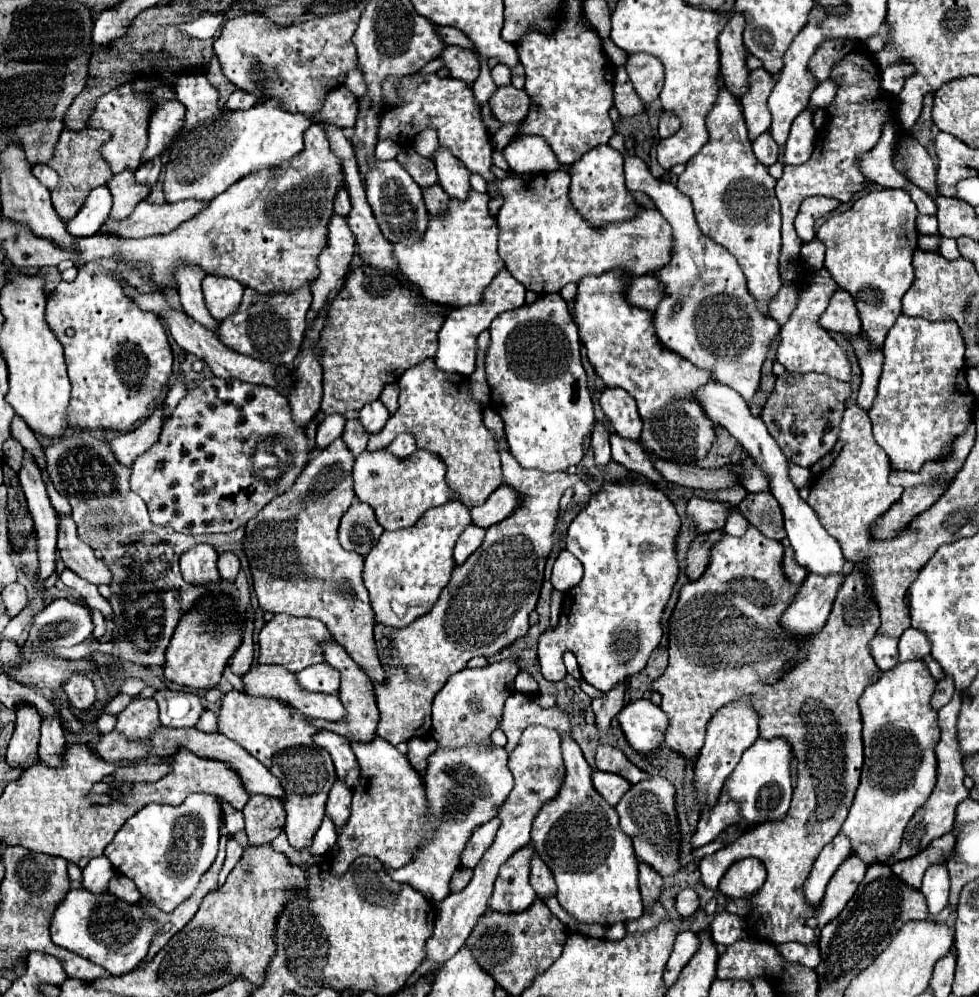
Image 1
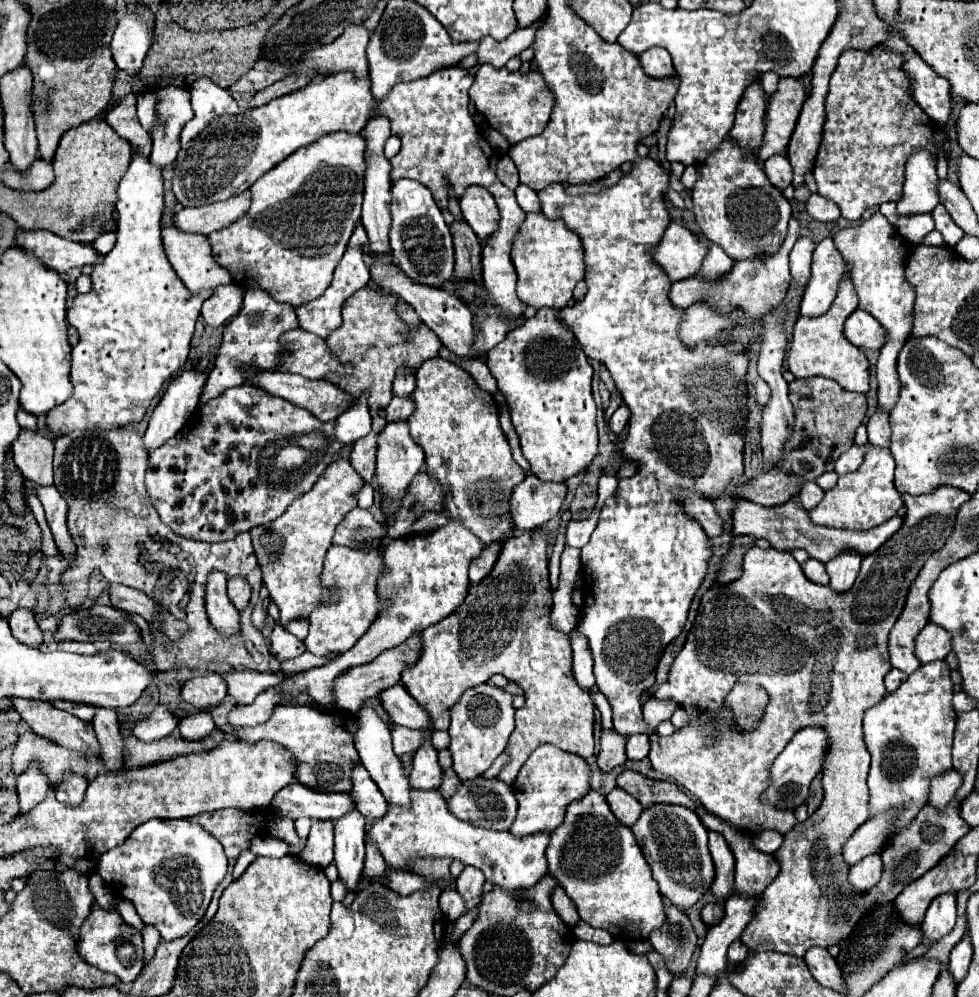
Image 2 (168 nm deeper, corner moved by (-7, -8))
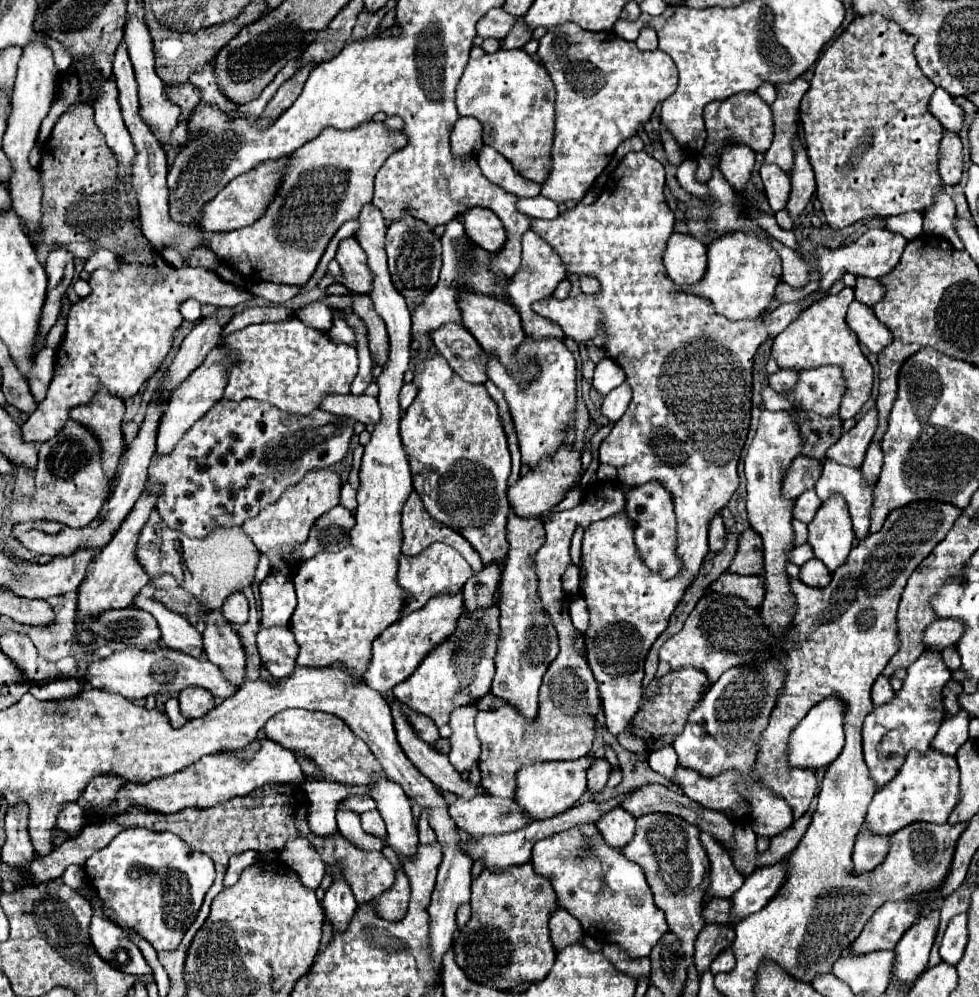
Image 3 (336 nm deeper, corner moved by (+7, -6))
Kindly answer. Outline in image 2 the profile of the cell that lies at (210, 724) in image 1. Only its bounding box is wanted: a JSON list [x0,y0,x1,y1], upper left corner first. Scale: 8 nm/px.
[178,711,216,741]

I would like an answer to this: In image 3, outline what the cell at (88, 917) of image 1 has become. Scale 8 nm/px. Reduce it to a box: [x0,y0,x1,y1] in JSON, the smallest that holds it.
[90,915,152,975]

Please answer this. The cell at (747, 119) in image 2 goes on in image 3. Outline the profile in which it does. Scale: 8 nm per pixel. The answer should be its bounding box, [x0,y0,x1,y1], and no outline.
[720,145,754,193]

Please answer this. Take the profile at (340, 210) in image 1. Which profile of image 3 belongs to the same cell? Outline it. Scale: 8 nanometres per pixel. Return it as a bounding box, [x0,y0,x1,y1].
[336,239,374,293]

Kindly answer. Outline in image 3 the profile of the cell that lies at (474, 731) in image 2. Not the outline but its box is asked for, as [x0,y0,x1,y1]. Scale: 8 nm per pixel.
[450,705,480,773]

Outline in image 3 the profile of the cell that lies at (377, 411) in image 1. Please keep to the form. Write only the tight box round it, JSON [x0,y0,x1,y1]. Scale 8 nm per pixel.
[400,383,418,411]

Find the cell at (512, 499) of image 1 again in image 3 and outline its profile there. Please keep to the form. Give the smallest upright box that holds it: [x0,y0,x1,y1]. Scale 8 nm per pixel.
[508,443,584,517]

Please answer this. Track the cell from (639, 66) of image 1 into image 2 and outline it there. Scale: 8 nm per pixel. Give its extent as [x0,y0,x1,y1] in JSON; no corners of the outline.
[640,47,674,79]

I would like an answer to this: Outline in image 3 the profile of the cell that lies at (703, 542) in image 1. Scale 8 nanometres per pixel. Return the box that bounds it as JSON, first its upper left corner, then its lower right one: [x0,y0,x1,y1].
[728,529,764,575]

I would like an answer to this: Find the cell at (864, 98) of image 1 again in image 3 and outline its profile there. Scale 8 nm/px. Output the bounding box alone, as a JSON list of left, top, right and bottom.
[800,13,944,229]

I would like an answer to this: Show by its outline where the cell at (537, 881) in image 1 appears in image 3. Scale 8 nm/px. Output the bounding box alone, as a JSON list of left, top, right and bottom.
[550,909,582,951]

